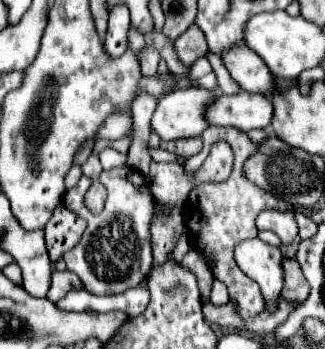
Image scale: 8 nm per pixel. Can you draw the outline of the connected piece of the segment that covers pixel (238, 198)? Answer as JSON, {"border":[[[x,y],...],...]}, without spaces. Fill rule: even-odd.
{"border":[[[208,127],[204,133],[202,133],[202,139],[204,139],[204,149],[186,159],[184,161],[184,167],[186,171],[194,173],[204,157],[208,155],[210,147],[216,143],[216,141],[226,141],[232,151],[234,151],[234,169],[232,169],[232,175],[224,181],[224,185],[214,185],[214,183],[202,183],[198,185],[192,193],[190,193],[190,199],[184,203],[184,215],[186,215],[186,227],[190,229],[192,233],[192,239],[194,239],[194,247],[204,255],[212,255],[216,259],[216,269],[214,269],[214,277],[220,279],[222,283],[226,283],[228,287],[228,293],[230,293],[230,299],[234,299],[238,303],[238,309],[240,309],[240,315],[244,319],[260,313],[264,309],[264,295],[258,287],[258,283],[254,283],[252,279],[248,279],[238,267],[234,269],[234,247],[238,245],[238,241],[242,239],[250,239],[250,237],[256,237],[258,229],[256,229],[256,217],[260,211],[264,209],[292,209],[288,203],[276,199],[274,195],[262,191],[260,187],[254,187],[242,173],[242,165],[244,161],[258,149],[256,143],[252,143],[242,131],[234,129],[234,127]]]}

